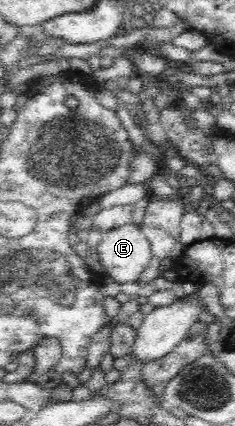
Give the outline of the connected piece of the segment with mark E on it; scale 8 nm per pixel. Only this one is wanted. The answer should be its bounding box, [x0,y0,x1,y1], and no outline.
[97,223,153,285]

